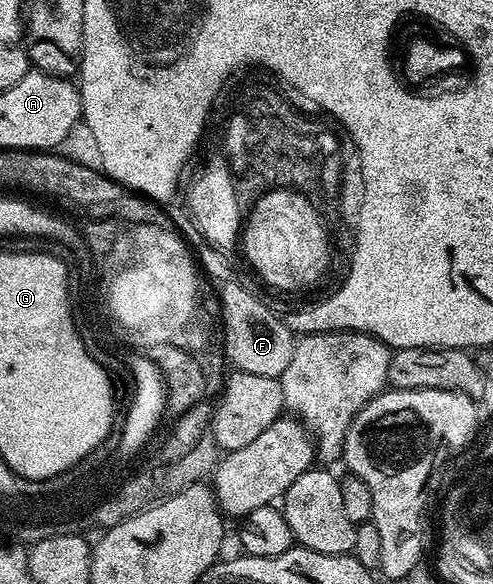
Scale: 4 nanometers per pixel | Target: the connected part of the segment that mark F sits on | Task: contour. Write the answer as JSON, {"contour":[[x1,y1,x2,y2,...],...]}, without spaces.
{"contour":[[229,283,219,291,225,358,243,373,259,373,259,377,280,379,283,369,291,365,291,357,297,348,295,333,260,295,254,295,248,287,237,283]]}

